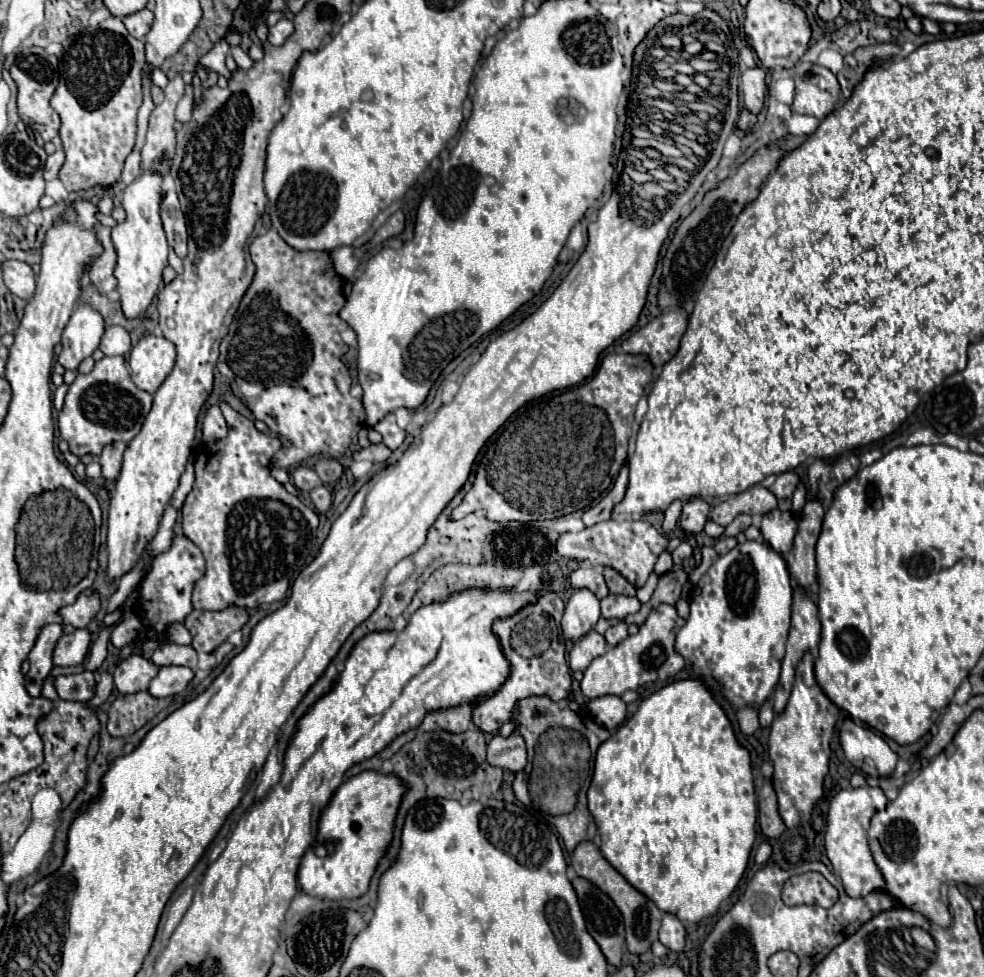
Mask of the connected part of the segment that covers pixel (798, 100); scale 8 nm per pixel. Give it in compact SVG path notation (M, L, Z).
M810 64L804 72L796 72L794 80L796 94L792 110L824 120L840 98L840 84L836 76L820 64Z

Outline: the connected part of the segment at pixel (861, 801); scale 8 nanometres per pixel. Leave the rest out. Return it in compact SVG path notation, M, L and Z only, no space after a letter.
M868 785L840 790L830 802L824 831L826 856L832 862L834 874L840 876L846 894L850 894L852 898L860 898L874 890L886 888L882 872L878 870L872 852L868 848L868 826L874 812L884 810L887 803L888 799L881 788Z

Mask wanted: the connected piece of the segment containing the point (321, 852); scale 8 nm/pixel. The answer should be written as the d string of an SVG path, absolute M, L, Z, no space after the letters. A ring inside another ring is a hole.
M376 770L362 772L344 782L322 810L316 842L306 850L298 882L310 896L342 900L358 898L368 892L370 880L380 858L386 854L394 838L394 820L408 786L394 774L380 774Z

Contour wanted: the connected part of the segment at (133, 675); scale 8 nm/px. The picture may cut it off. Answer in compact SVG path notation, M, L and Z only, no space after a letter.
M130 654L116 666L114 684L120 694L134 694L140 690L148 690L148 684L158 670L160 668L154 666L154 662L144 654Z

